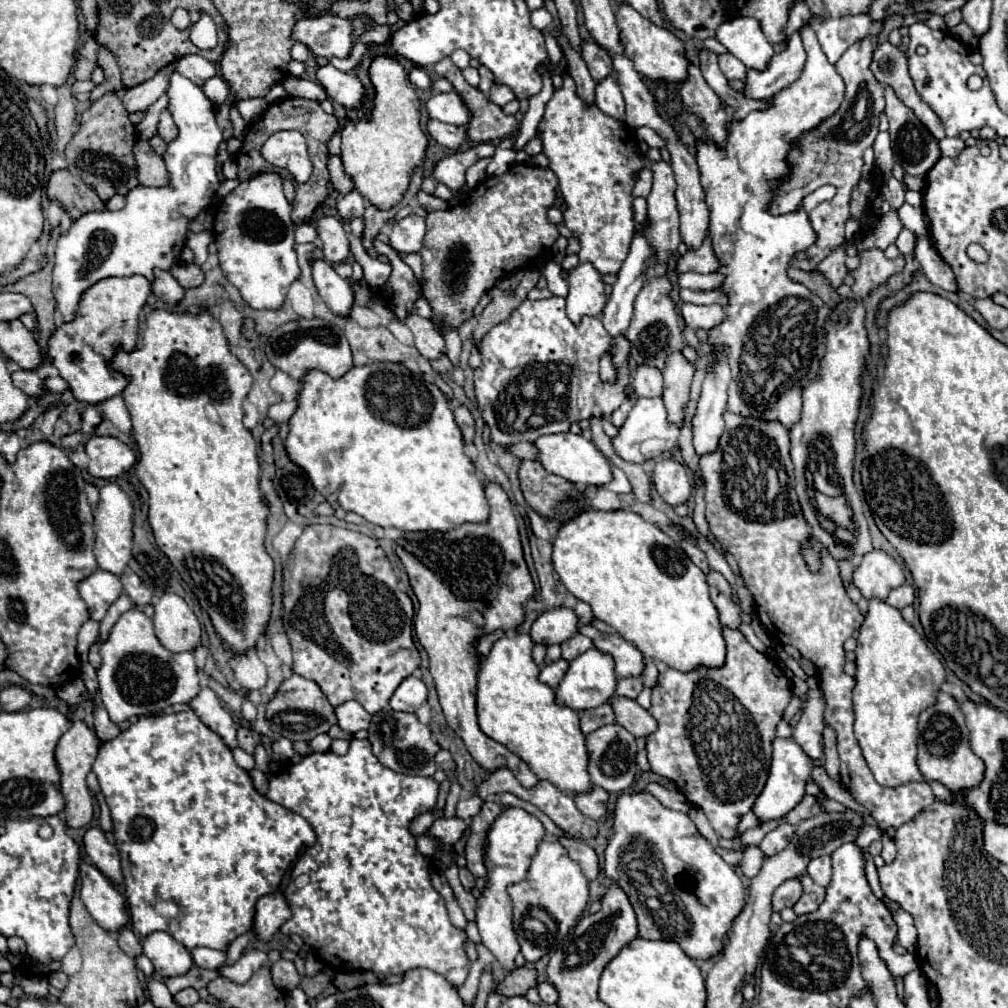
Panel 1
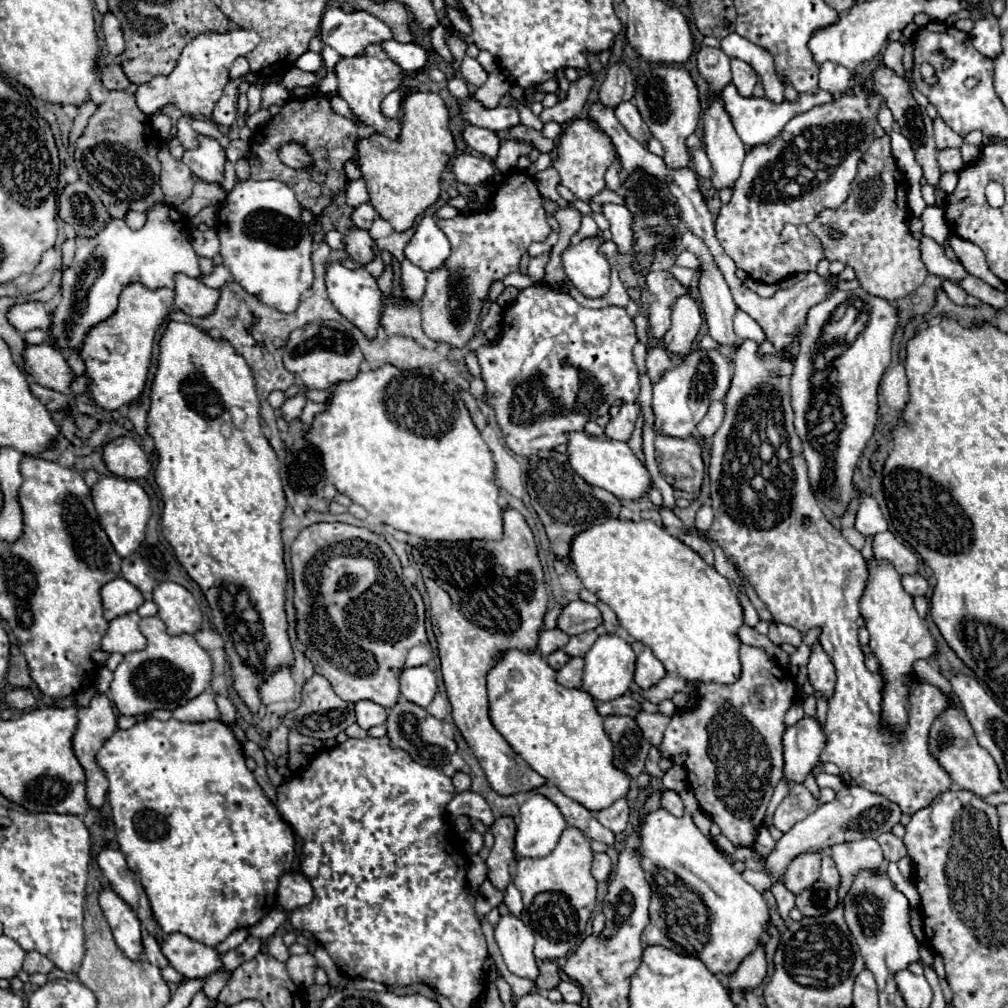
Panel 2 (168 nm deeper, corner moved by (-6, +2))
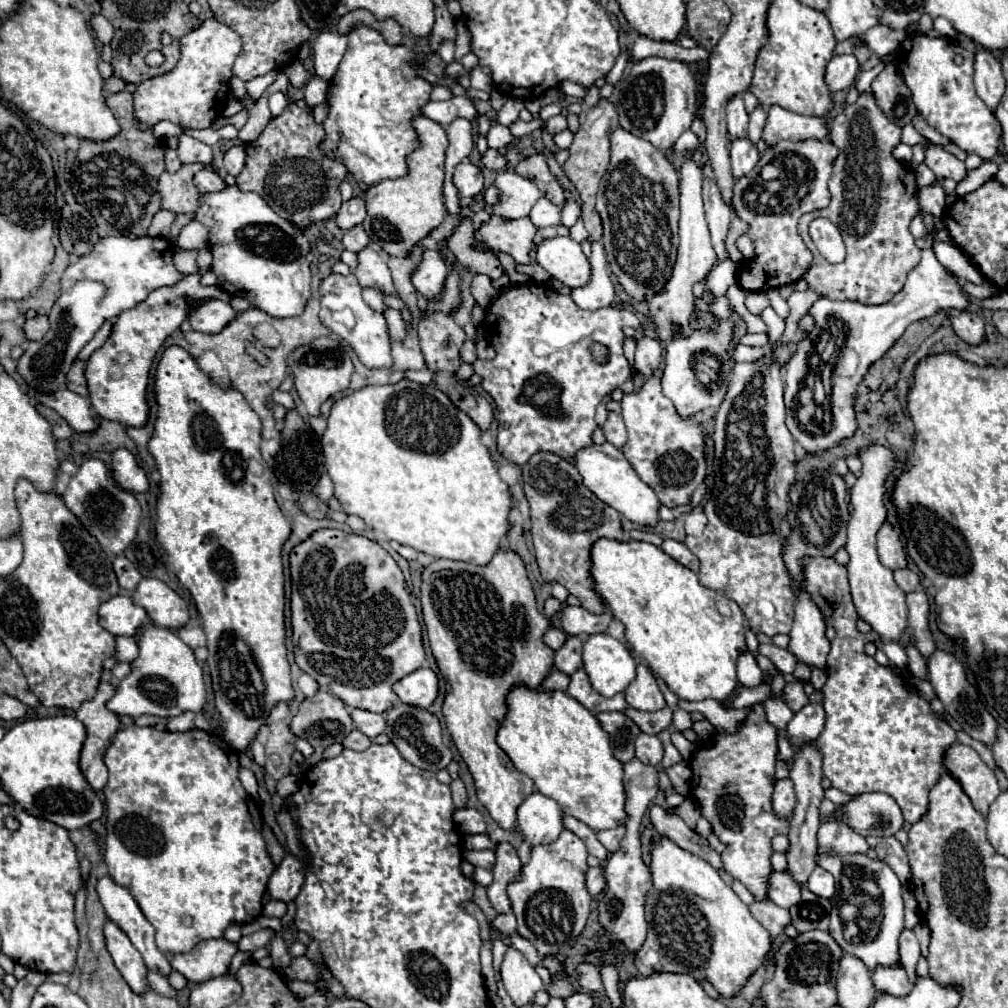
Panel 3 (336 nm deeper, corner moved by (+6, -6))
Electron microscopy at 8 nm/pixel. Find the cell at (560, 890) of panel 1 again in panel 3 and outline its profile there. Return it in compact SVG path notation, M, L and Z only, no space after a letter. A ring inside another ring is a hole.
M564 829L554 843L534 847L530 861L520 869L520 877L508 883L506 891L518 919L518 933L530 941L542 957L570 951L586 925L592 903L584 885L584 875L588 871L586 857L588 851L582 839Z

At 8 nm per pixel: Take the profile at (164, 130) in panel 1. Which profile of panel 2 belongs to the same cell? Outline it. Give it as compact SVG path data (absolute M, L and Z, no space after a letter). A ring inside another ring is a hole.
M182 117L178 121L178 135L176 137L178 137L178 141L182 143L184 149L192 149L192 147L196 147L196 143L200 143L198 133L190 127L190 121L186 117Z

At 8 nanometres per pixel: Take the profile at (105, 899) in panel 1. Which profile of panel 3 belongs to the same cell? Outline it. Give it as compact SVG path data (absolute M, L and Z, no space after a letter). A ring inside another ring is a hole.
M106 919L104 923L104 937L108 953L112 955L112 961L120 975L126 979L132 991L142 993L146 989L146 965L138 949L130 943L126 933L110 919Z

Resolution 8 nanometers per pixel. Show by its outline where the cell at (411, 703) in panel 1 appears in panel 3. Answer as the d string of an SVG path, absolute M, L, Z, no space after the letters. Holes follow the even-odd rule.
M422 667L402 677L400 681L396 681L392 689L400 697L402 703L420 707L420 709L428 709L438 695L438 677L432 669Z

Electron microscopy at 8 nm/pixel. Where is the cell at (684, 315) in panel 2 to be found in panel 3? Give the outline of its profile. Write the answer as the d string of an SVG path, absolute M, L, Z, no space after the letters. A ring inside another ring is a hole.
M684 161L680 169L680 245L678 245L678 255L676 263L672 267L672 273L664 285L664 289L648 299L650 305L650 315L656 325L658 339L668 343L674 337L678 337L678 327L688 327L688 321L694 311L694 295L692 287L696 281L704 279L708 271L712 269L716 261L716 251L710 243L710 231L708 223L704 217L704 205L702 205L702 171L700 165L690 161Z

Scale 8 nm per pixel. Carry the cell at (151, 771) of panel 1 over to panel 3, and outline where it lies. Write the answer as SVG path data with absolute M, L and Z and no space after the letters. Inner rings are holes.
M154 727L116 731L104 751L108 767L104 861L108 875L128 887L156 929L162 953L188 953L200 941L218 939L232 925L248 925L262 915L268 877L276 871L260 831L260 811L238 779L238 751L220 737L192 729L184 733Z

